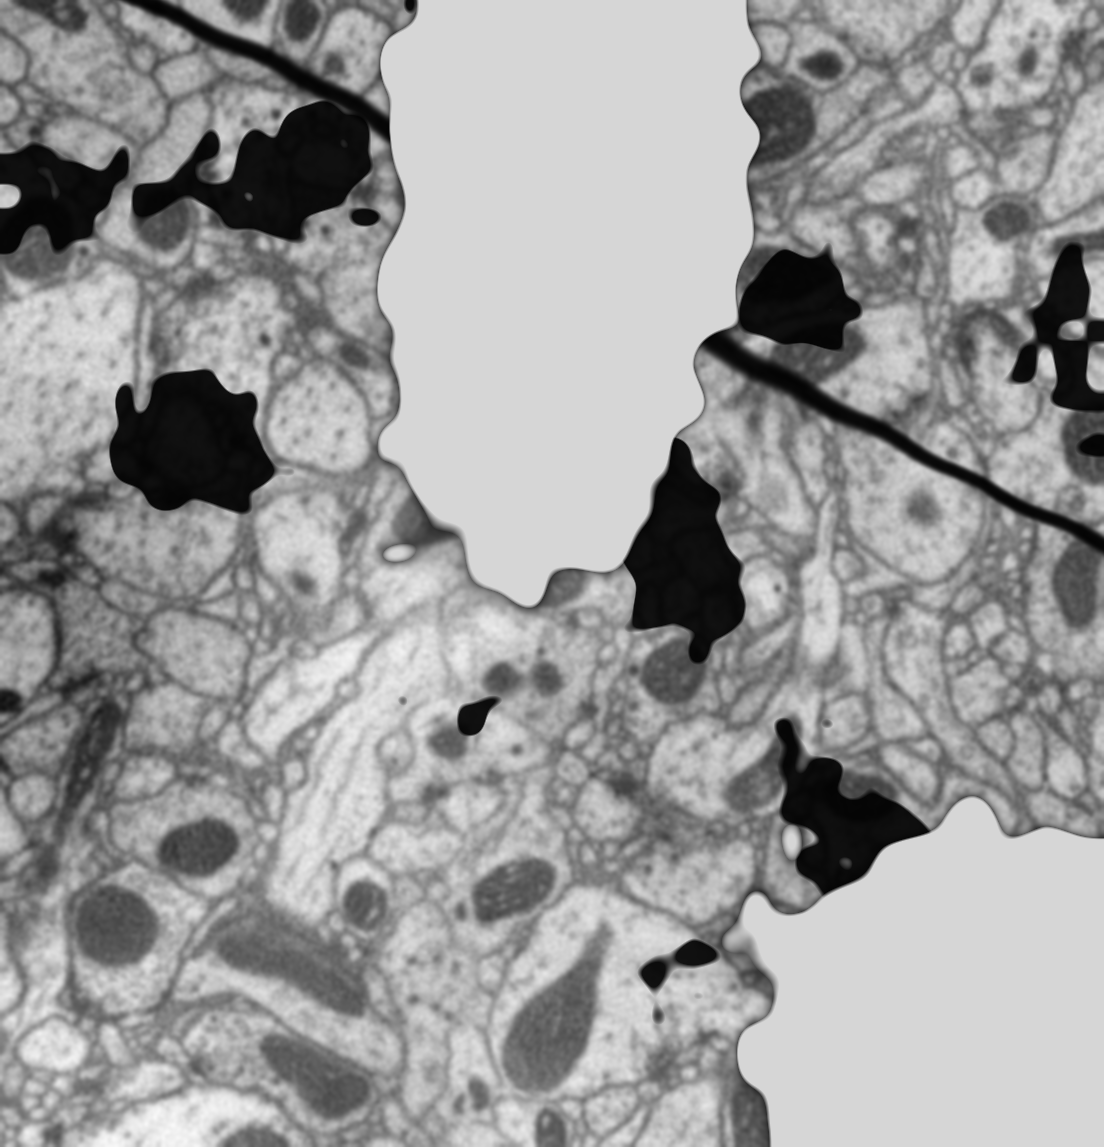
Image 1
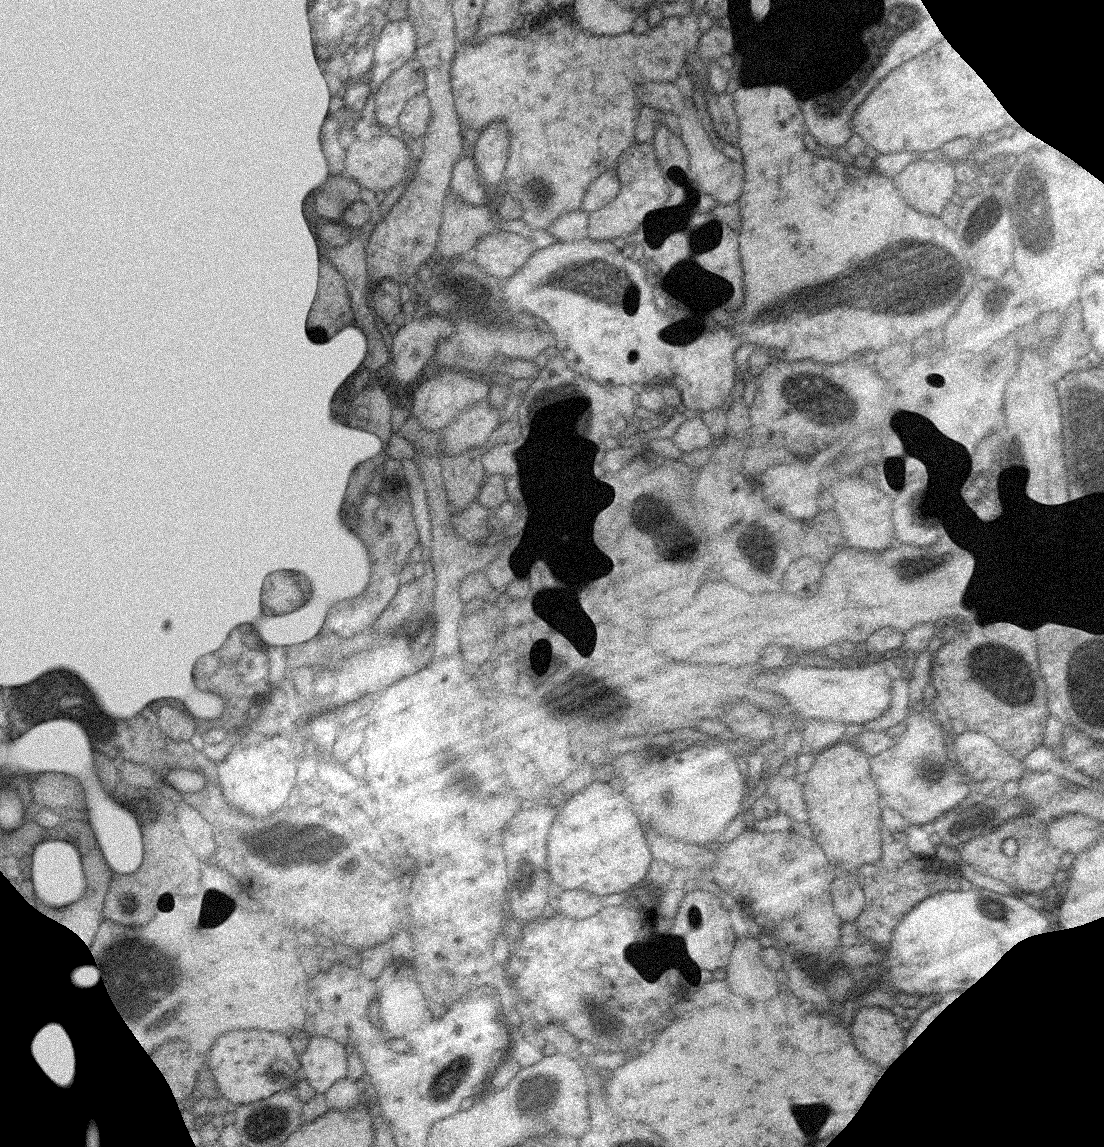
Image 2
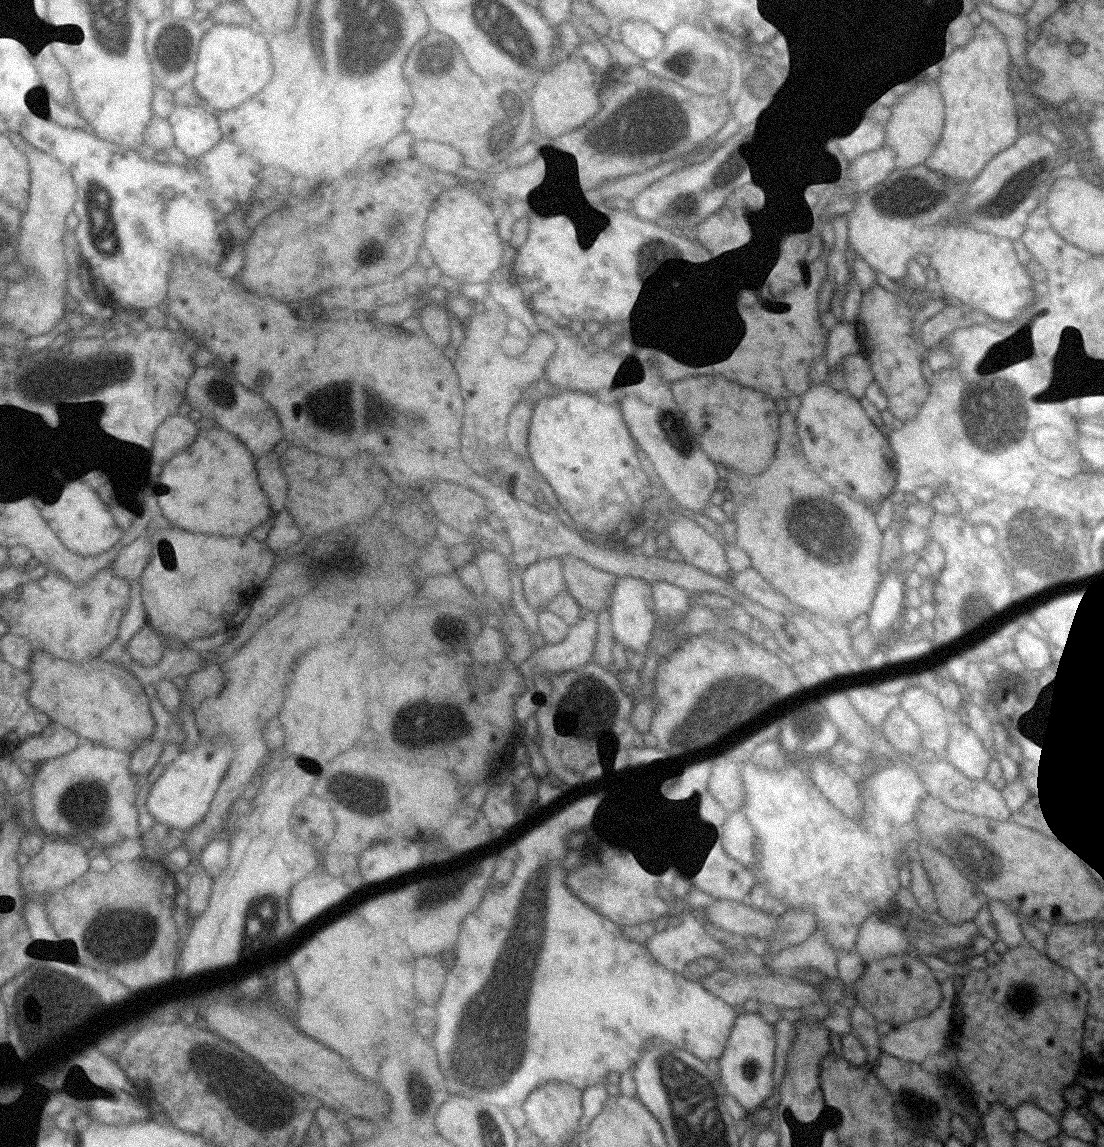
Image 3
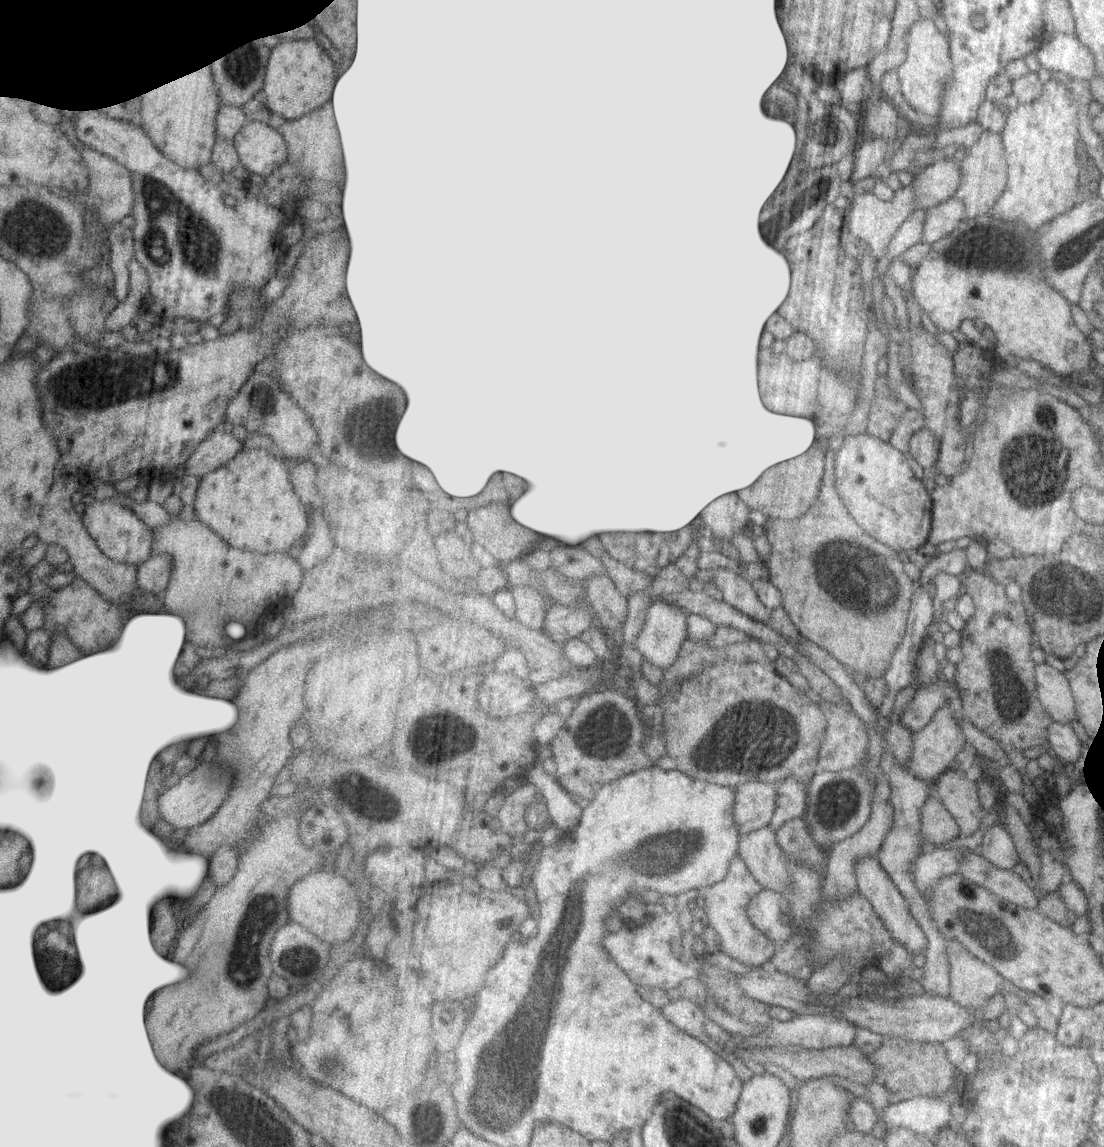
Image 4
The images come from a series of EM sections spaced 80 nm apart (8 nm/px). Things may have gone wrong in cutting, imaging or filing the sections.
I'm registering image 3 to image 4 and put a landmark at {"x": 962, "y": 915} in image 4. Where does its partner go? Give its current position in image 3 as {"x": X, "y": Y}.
{"x": 939, "y": 833}

